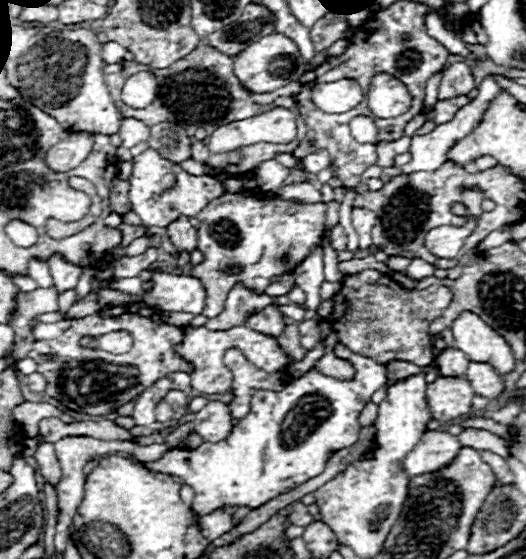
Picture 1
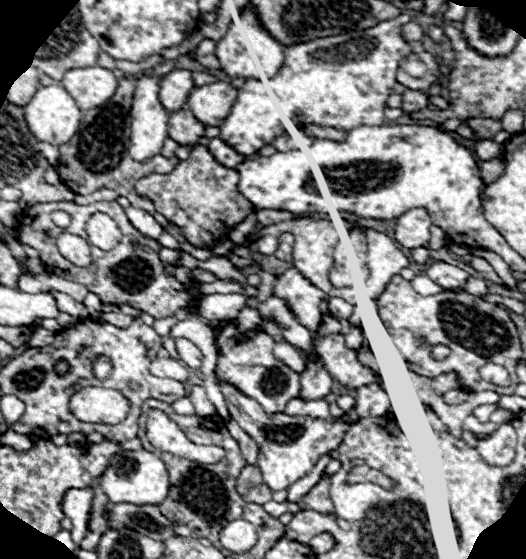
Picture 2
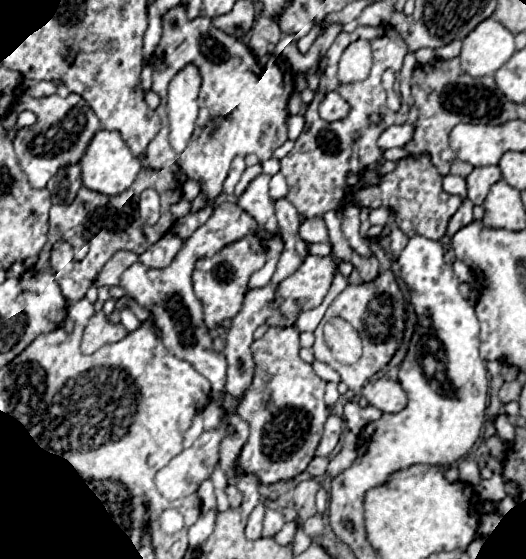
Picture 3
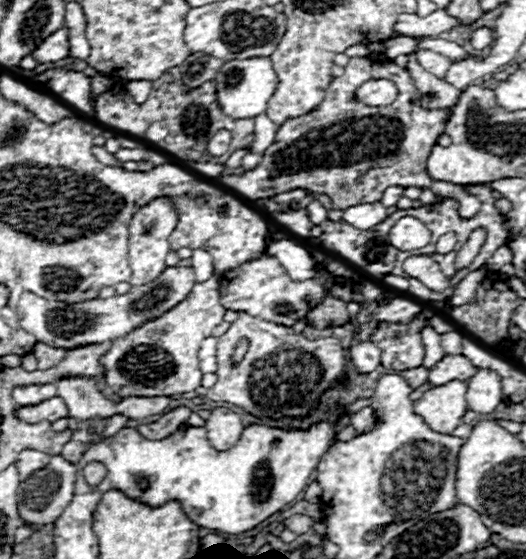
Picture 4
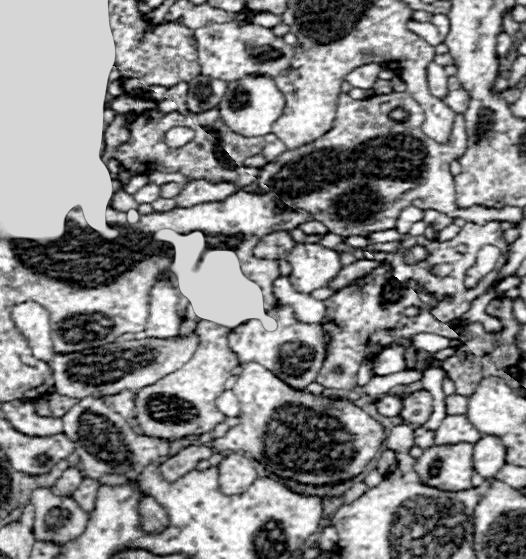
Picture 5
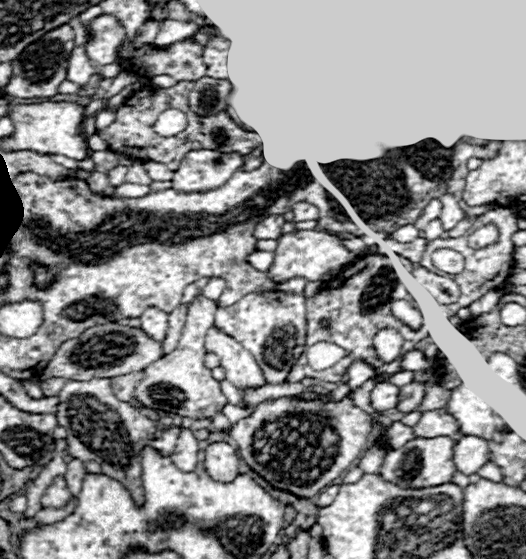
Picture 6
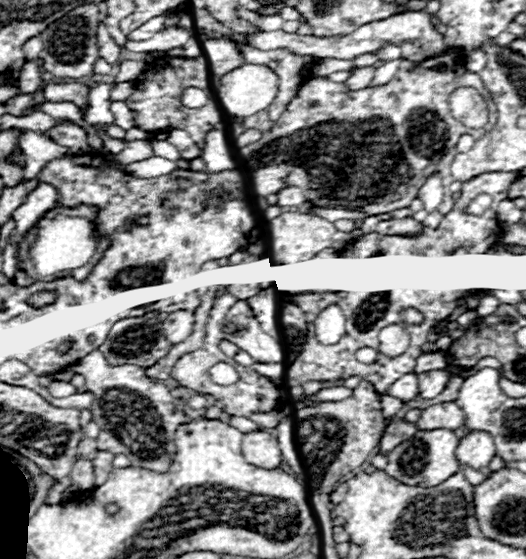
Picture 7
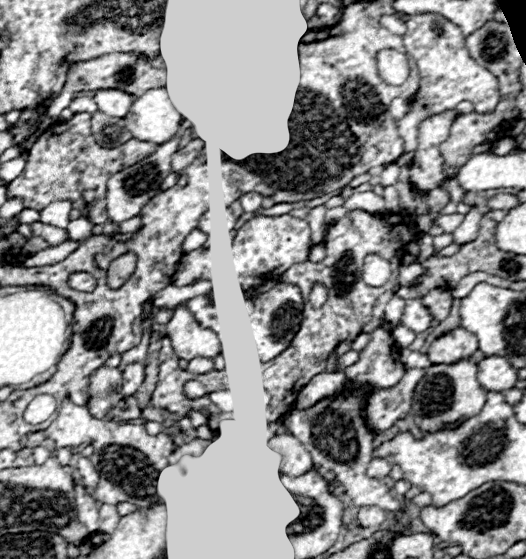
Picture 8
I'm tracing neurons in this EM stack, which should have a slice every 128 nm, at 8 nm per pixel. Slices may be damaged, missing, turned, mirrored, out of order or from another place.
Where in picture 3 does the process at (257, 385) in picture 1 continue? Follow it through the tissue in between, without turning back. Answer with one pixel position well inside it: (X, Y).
(344, 340)

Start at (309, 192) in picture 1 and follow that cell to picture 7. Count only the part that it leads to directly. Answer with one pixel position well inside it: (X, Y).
(287, 244)

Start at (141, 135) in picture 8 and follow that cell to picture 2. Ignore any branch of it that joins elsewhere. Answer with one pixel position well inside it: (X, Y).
(140, 477)

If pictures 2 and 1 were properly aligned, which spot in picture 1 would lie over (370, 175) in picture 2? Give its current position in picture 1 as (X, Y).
(282, 441)

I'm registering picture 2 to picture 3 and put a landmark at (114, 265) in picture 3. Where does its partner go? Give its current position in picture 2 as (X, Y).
(257, 495)

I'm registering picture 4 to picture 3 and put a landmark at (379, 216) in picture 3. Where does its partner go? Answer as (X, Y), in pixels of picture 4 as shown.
(366, 302)

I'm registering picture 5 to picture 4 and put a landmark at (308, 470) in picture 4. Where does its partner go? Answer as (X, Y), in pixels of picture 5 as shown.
(319, 515)

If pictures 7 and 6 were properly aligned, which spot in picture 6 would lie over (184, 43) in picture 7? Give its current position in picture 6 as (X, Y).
(165, 68)

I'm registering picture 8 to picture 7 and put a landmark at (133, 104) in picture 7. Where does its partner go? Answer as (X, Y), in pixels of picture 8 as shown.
(31, 181)

